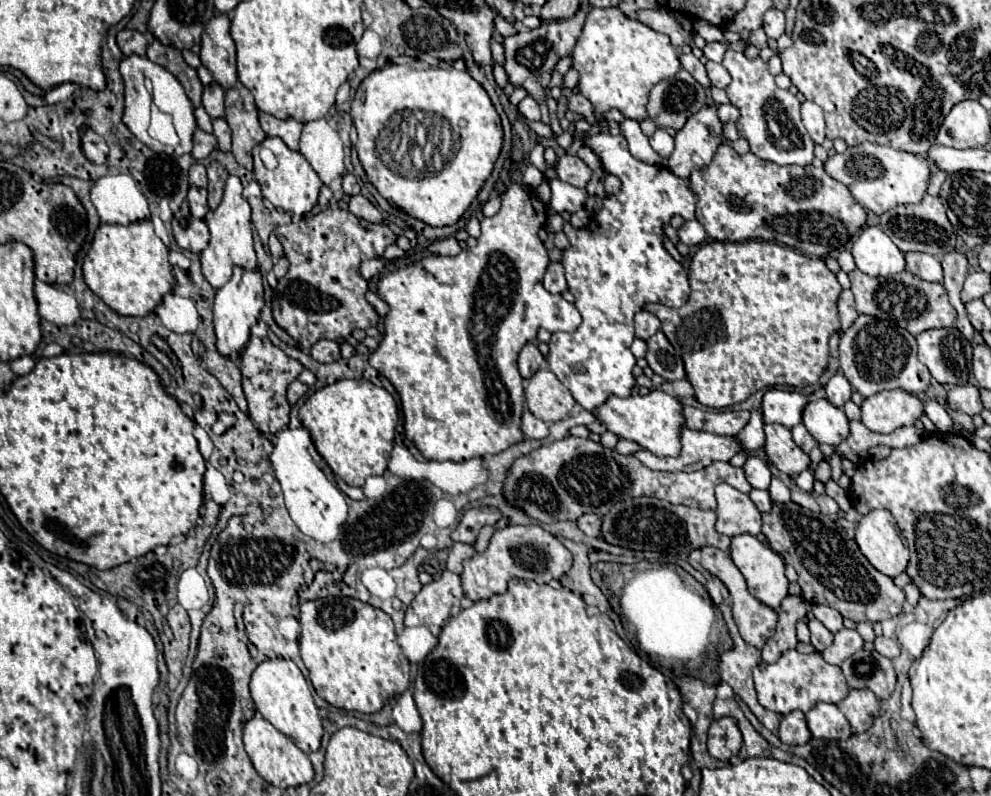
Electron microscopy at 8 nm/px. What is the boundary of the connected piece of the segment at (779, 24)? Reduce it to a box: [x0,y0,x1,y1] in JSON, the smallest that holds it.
[764,9,784,39]

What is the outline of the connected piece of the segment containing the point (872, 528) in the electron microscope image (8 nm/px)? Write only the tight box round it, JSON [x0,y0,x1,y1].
[854,509,908,577]

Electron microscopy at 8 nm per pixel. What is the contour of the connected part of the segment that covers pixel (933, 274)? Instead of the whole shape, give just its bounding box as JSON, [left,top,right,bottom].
[906,251,942,281]

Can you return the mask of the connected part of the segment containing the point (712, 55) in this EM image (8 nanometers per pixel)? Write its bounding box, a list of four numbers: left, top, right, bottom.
[702,43,726,63]

